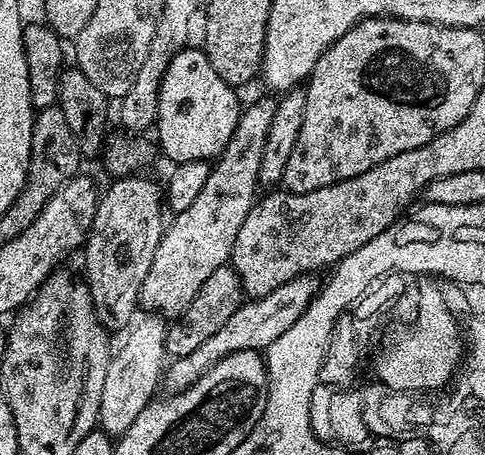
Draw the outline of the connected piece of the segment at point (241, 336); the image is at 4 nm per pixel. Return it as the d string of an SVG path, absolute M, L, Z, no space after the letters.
M299 275L294 281L286 281L286 285L278 285L278 289L274 289L274 293L264 299L241 303L234 317L230 317L230 321L226 321L226 325L222 325L214 337L198 345L194 353L186 353L186 357L172 359L167 364L162 376L163 390L168 393L179 392L189 383L198 381L198 377L202 377L202 373L209 371L222 357L239 351L260 351L278 341L278 337L282 337L282 333L286 333L286 329L290 329L290 325L302 317L302 313L315 299L318 283L314 280L312 275Z

